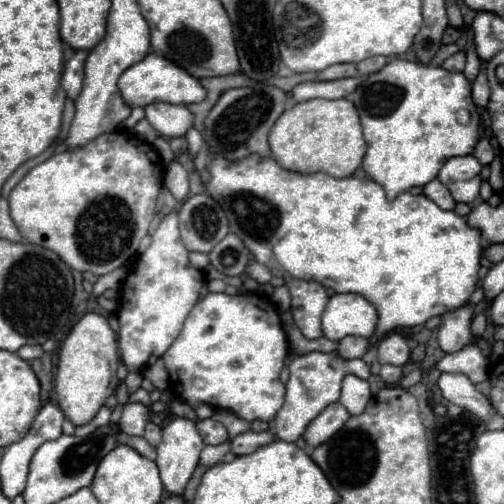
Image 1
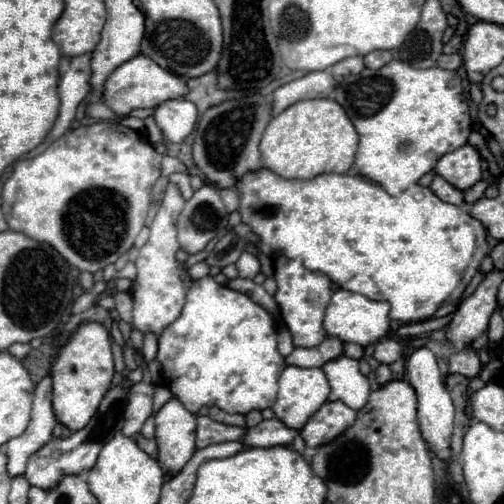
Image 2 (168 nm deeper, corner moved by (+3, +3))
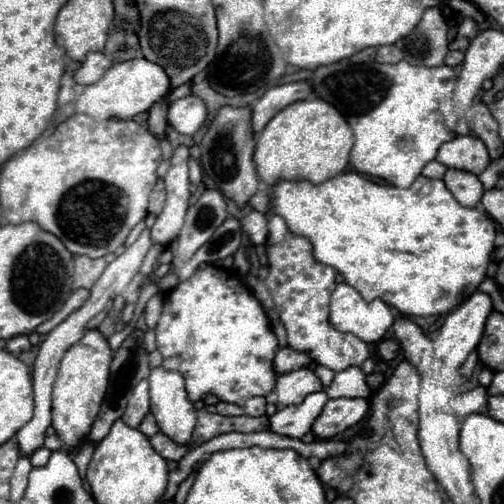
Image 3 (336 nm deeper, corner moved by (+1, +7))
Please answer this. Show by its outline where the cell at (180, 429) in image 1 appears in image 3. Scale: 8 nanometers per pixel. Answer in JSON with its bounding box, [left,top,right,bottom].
[150,368,196,446]

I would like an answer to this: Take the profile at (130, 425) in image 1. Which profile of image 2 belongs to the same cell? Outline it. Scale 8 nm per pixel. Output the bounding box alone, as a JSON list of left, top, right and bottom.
[122,382,154,436]

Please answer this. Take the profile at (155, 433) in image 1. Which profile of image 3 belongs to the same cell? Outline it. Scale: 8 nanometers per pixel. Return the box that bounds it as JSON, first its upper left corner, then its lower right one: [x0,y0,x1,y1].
[138,414,158,438]

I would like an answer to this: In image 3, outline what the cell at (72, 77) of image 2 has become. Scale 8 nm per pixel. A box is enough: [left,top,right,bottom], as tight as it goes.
[74,52,112,84]

